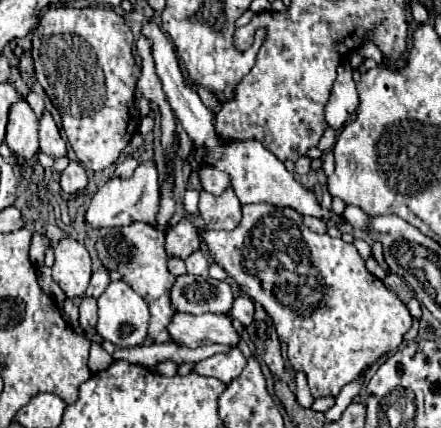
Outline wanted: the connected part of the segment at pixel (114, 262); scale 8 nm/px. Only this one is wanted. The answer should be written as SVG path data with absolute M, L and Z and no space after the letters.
M132 222L122 228L108 228L98 234L96 252L106 270L116 270L122 274L122 280L132 286L136 294L140 294L150 306L150 328L148 336L152 342L172 342L166 326L176 314L174 306L170 306L170 286L174 284L174 274L168 272L166 266L166 250L164 250L164 234L146 222Z

